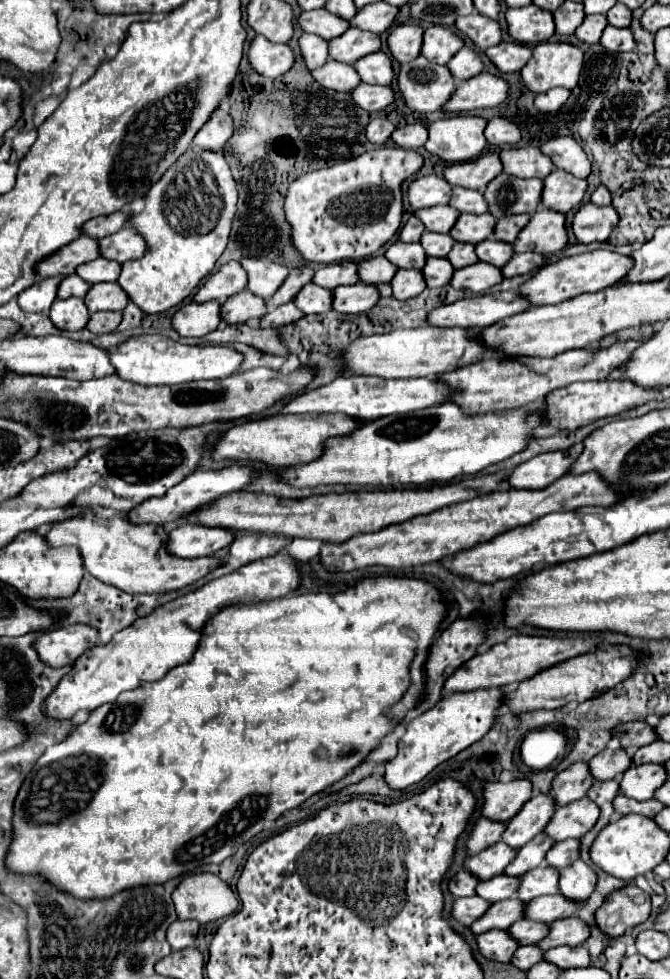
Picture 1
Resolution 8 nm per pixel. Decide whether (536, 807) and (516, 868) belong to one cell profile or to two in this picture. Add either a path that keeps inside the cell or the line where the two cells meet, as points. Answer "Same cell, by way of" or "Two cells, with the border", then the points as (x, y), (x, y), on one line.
Two cells, with the border (517, 850), (531, 840), (534, 840), (534, 837), (537, 837), (540, 833), (545, 832)

